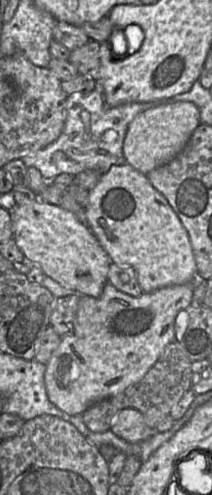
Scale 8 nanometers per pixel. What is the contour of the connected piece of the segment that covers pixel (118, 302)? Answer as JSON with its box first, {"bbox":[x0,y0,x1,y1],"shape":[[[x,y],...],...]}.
{"bbox":[45,281,194,416],"shape":[[[109,281],[105,284],[103,292],[100,297],[94,298],[87,295],[80,295],[78,304],[78,311],[74,322],[73,330],[70,334],[62,337],[62,340],[57,349],[52,353],[45,370],[45,386],[46,393],[50,402],[55,405],[58,409],[67,413],[70,416],[82,415],[89,407],[95,403],[104,399],[114,397],[126,388],[138,383],[150,368],[157,362],[160,355],[163,353],[165,347],[173,342],[176,338],[176,327],[175,323],[177,316],[181,311],[185,311],[193,300],[194,284],[188,283],[183,285],[169,286],[158,289],[151,293],[142,293],[137,297],[133,297],[126,293],[119,291]]]}

